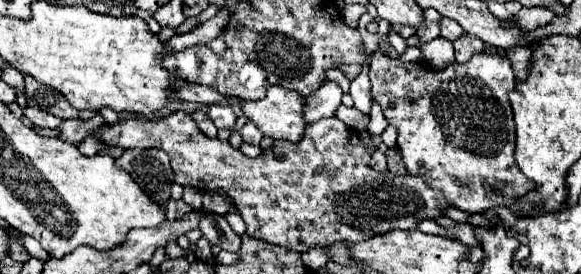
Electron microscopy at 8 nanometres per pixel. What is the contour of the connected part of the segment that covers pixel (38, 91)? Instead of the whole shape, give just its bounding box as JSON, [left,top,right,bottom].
[25,75,95,119]

